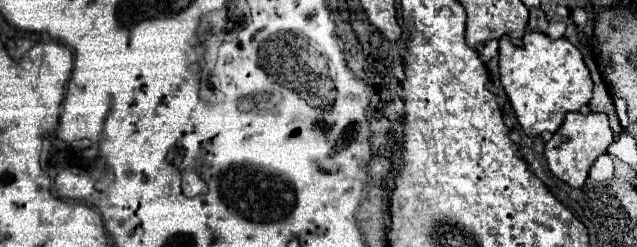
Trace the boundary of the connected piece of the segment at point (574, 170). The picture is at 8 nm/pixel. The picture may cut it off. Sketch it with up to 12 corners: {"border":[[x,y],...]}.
{"border":[[570,112],[544,148],[550,172],[582,188],[614,142],[608,118]]}

